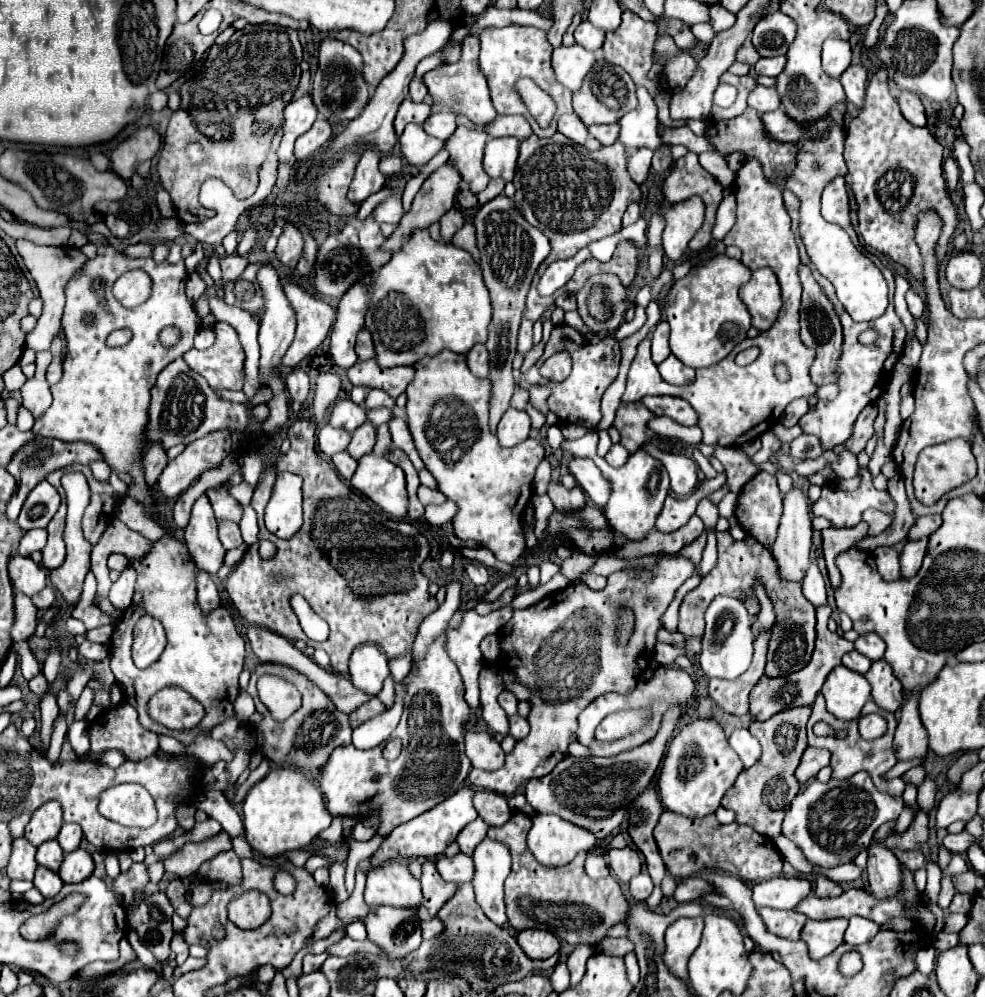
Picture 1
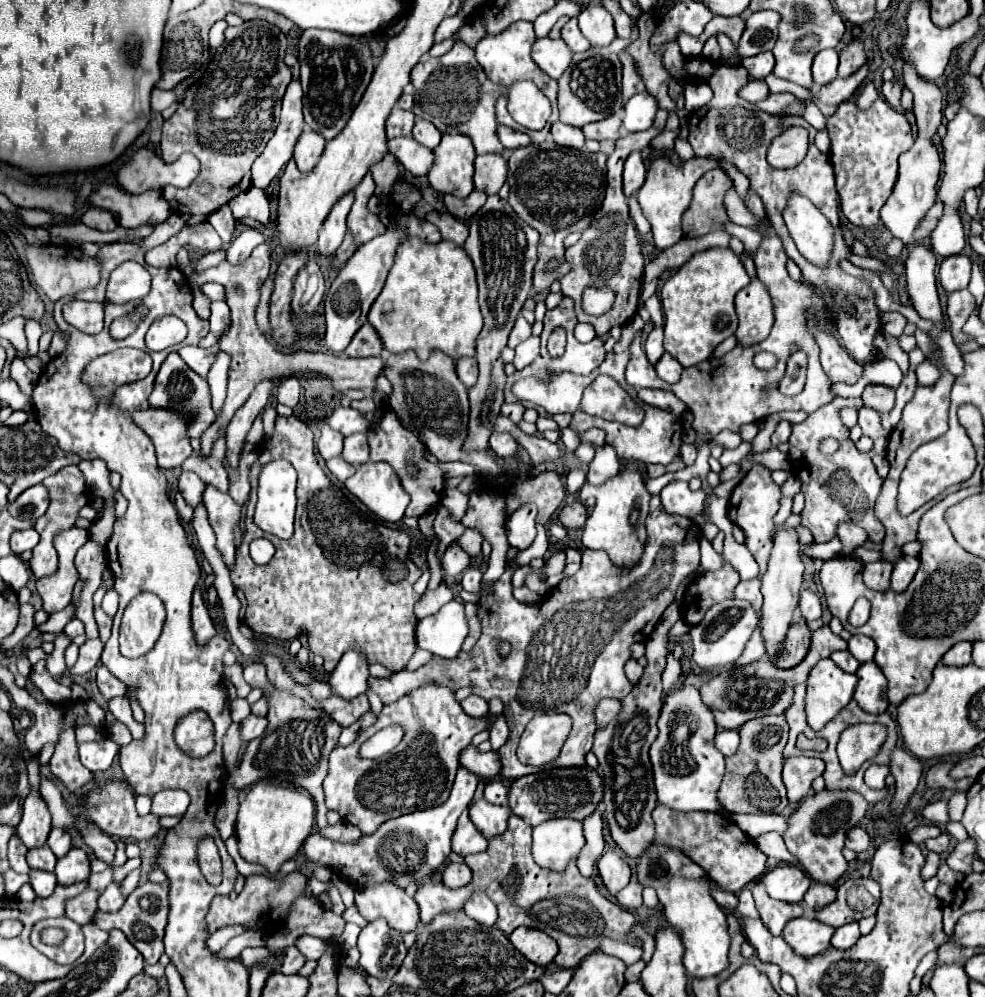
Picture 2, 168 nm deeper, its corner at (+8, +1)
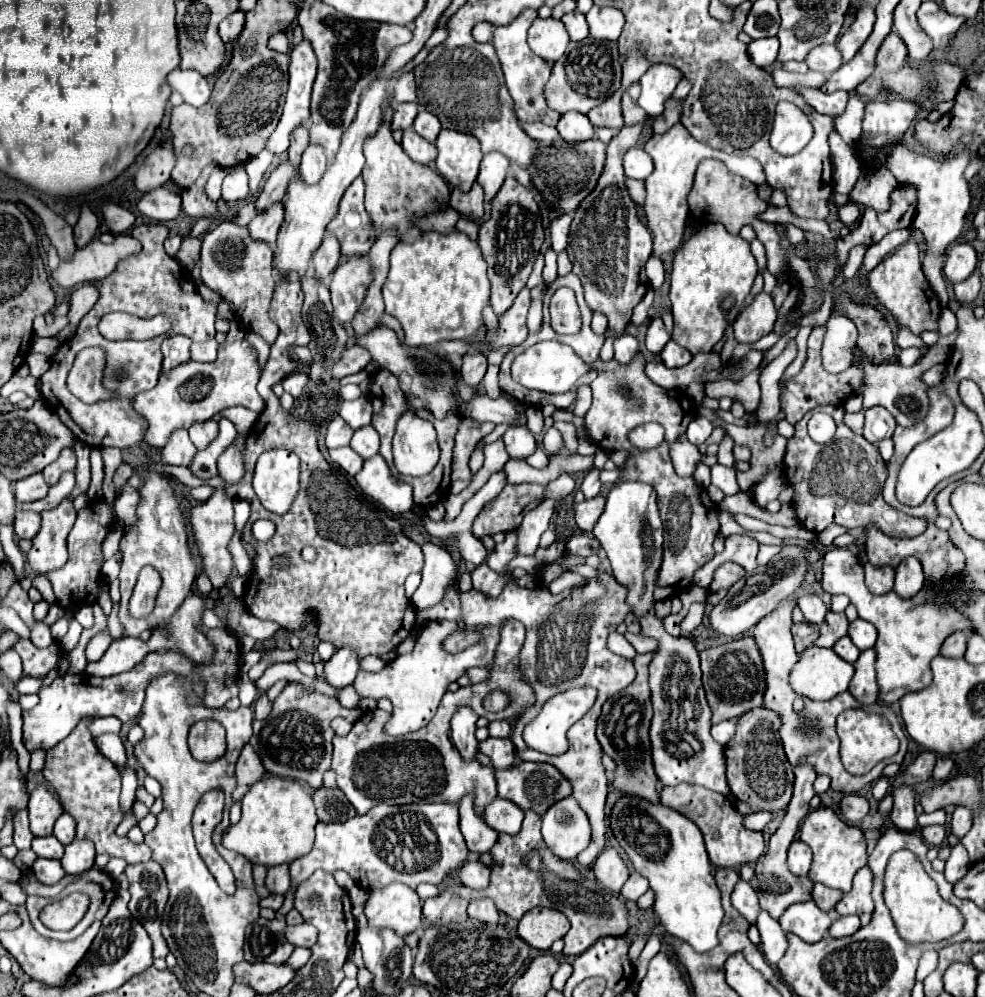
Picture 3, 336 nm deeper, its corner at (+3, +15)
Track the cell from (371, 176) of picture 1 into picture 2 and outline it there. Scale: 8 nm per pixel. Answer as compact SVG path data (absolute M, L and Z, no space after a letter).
M347 193L343 199L339 199L335 203L335 207L329 213L329 217L325 219L323 231L319 233L319 241L317 241L321 257L335 255L337 247L341 245L341 241L345 237L345 231L347 231L345 217L347 217L351 205L353 205L353 193Z

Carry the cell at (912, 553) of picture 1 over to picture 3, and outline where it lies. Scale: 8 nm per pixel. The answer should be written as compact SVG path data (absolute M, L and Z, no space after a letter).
M906 557L896 567L894 591L900 597L914 597L924 587L924 569L916 557Z

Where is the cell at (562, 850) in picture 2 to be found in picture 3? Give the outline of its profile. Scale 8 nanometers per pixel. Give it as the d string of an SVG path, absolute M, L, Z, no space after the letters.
M574 797L554 803L542 815L542 837L546 847L560 859L576 859L590 843L590 823Z

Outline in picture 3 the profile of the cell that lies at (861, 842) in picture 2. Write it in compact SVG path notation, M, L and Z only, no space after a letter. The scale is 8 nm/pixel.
M846 795L840 801L840 811L846 821L860 823L868 815L868 801L860 795Z

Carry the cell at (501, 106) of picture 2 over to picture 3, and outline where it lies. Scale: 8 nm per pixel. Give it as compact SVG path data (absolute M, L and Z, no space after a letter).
M524 9L510 25L502 25L502 27L494 29L492 45L498 53L502 73L506 79L506 87L514 99L514 111L516 111L518 119L520 121L540 121L540 123L554 127L560 119L560 113L550 109L546 105L546 99L544 99L544 85L552 73L552 65L548 61L544 61L542 57L538 57L536 53L532 53L532 49L526 43L526 33L528 33L528 29L536 17L538 17L536 9Z

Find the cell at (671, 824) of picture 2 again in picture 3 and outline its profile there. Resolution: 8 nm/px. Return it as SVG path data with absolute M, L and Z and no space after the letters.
M682 783L682 785L676 785L676 787L664 787L660 791L660 803L674 809L674 811L678 811L678 813L682 813L692 823L698 825L698 829L704 835L706 851L708 851L708 857L710 857L714 867L738 869L742 865L754 863L766 851L766 841L764 841L762 833L746 829L744 827L744 817L720 793L708 791L708 789L700 787L700 785Z

